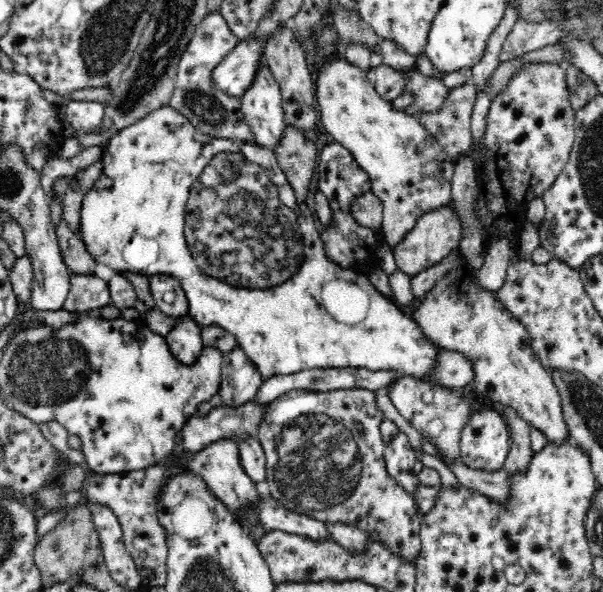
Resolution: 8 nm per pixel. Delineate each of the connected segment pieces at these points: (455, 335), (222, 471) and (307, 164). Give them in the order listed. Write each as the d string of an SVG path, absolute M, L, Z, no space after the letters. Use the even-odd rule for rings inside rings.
M458 263L444 278L440 278L434 288L422 298L421 305L413 317L430 342L442 350L460 353L470 363L473 370L474 386L483 397L492 400L493 405L509 406L516 414L528 421L532 427L540 429L548 436L548 442L559 443L570 439L570 431L564 419L561 396L548 368L542 365L533 350L528 329L512 313L504 308L500 297L494 291L485 290L477 282L477 272L466 263Z
M233 438L218 440L212 442L204 448L193 454L192 460L185 466L186 470L200 475L209 487L209 490L216 495L226 506L227 509L239 518L239 523L245 528L247 533L258 547L260 538L269 532L262 527L262 523L254 517L256 506L262 502L262 494L258 492L256 483L246 474L242 463L240 462L240 451L238 443Z
M289 125L280 146L274 152L280 170L286 175L295 192L296 202L305 203L318 158L311 136Z

